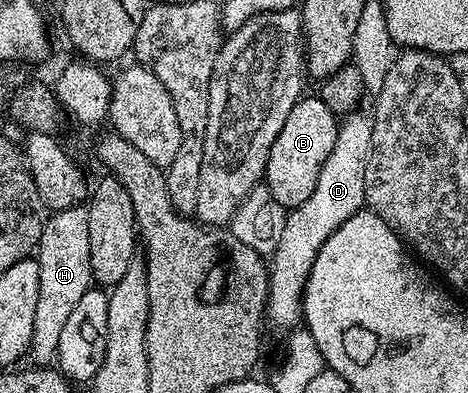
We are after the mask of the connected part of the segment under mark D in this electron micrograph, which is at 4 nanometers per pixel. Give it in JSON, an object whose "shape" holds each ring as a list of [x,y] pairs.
{"shape":[[[355,112],[341,119],[336,144],[332,144],[332,152],[328,152],[328,160],[324,160],[324,168],[320,168],[320,176],[316,180],[316,188],[312,188],[312,196],[304,200],[304,204],[293,207],[284,220],[284,233],[280,236],[280,244],[276,244],[269,263],[270,291],[266,293],[266,318],[274,326],[284,332],[297,327],[303,321],[302,294],[306,291],[306,281],[312,272],[312,264],[316,264],[316,256],[324,246],[324,240],[344,224],[357,210],[366,206],[364,196],[364,172],[368,172],[368,160],[372,156],[373,117],[369,113]]]}

